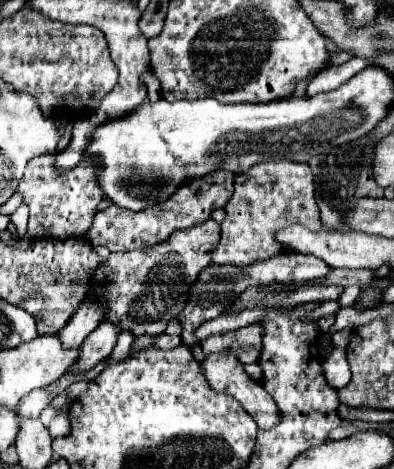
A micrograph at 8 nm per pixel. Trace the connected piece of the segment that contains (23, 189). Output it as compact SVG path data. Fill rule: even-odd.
M52 155L34 157L28 161L24 177L18 183L18 193L24 197L24 205L30 209L28 235L66 239L86 235L92 227L92 217L98 213L98 203L104 199L100 189L100 165L96 161L80 161L76 167L60 171Z

